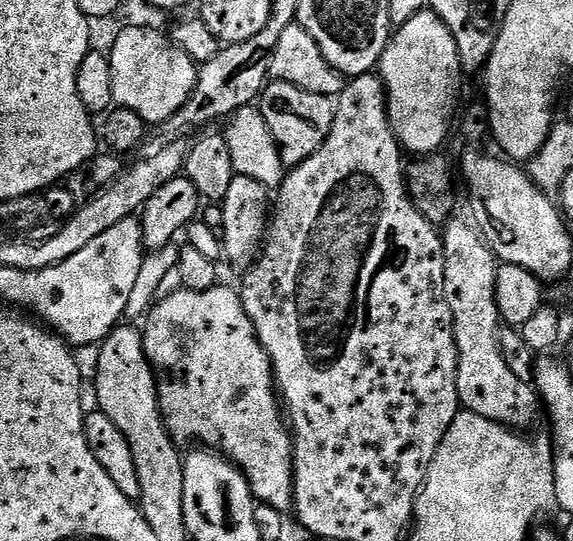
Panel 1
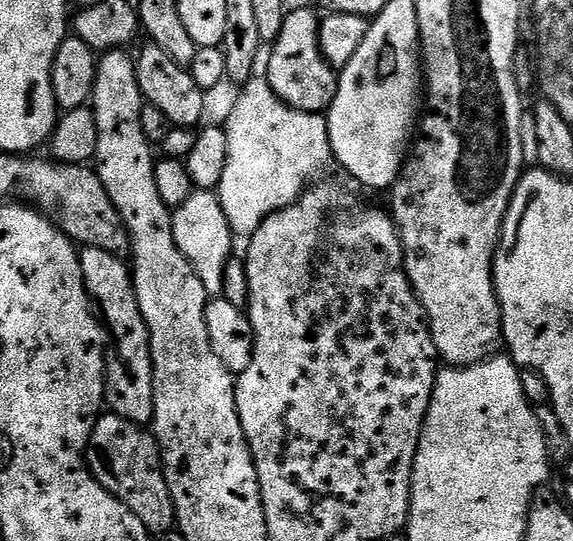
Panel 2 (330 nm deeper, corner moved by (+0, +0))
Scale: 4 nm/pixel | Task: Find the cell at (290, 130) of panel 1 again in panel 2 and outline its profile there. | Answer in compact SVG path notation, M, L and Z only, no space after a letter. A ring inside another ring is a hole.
M296 8L285 11L284 21L282 22L282 34L278 34L275 44L271 45L268 56L268 69L266 75L270 86L274 90L274 94L278 94L278 98L282 98L282 102L286 102L286 106L290 106L294 110L302 110L303 112L327 113L328 108L334 102L336 97L336 85L338 83L337 69L331 68L326 62L326 58L320 53L320 31L321 17L316 16L317 9L312 8Z

